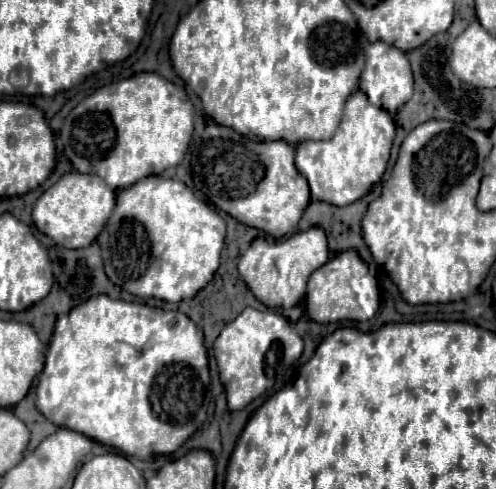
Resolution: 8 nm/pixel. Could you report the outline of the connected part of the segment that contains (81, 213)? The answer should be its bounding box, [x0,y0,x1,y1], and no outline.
[32,172,116,248]

